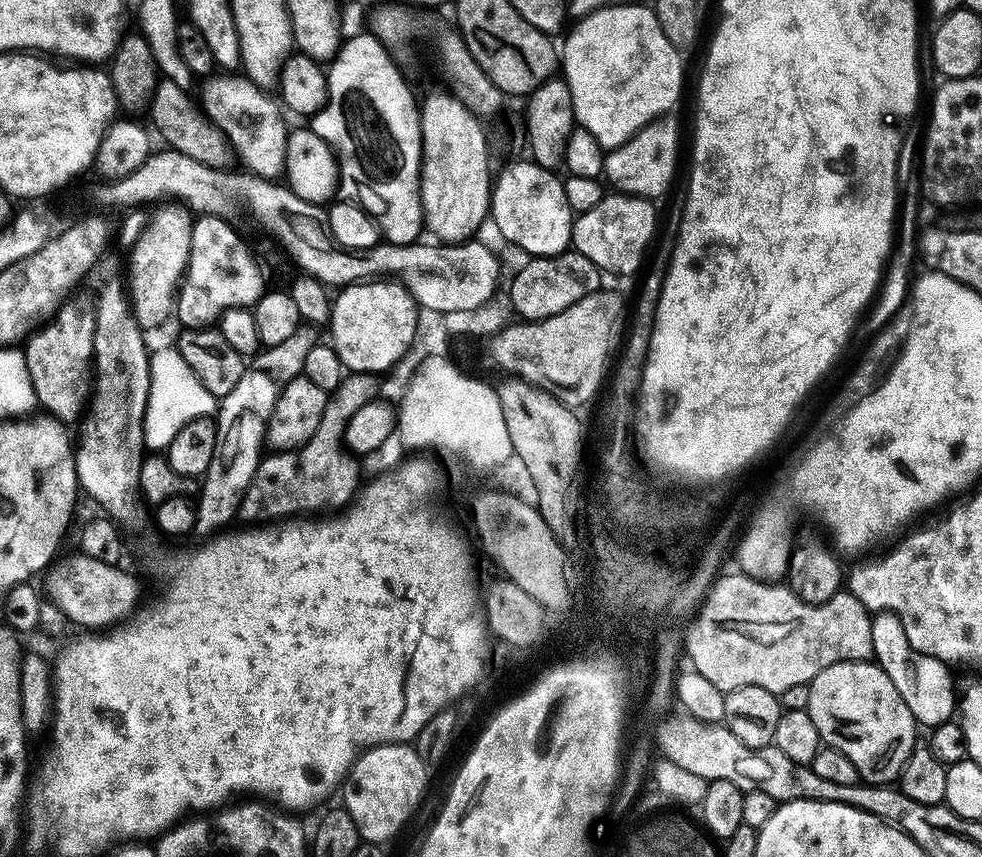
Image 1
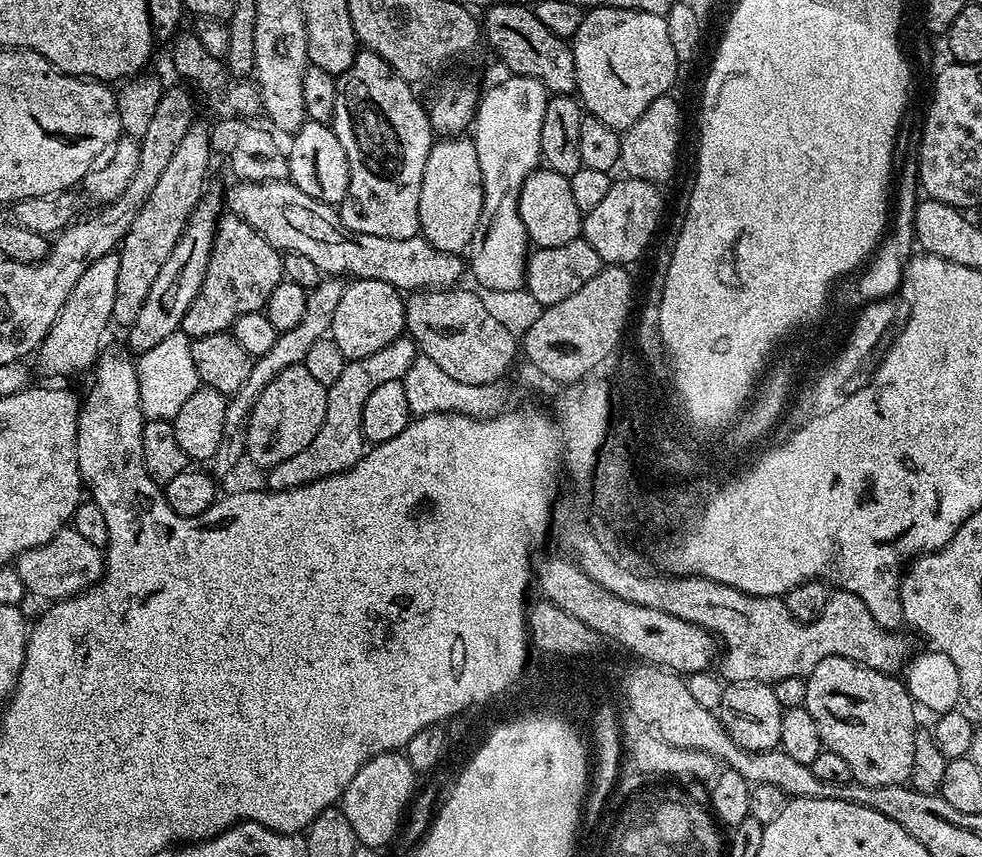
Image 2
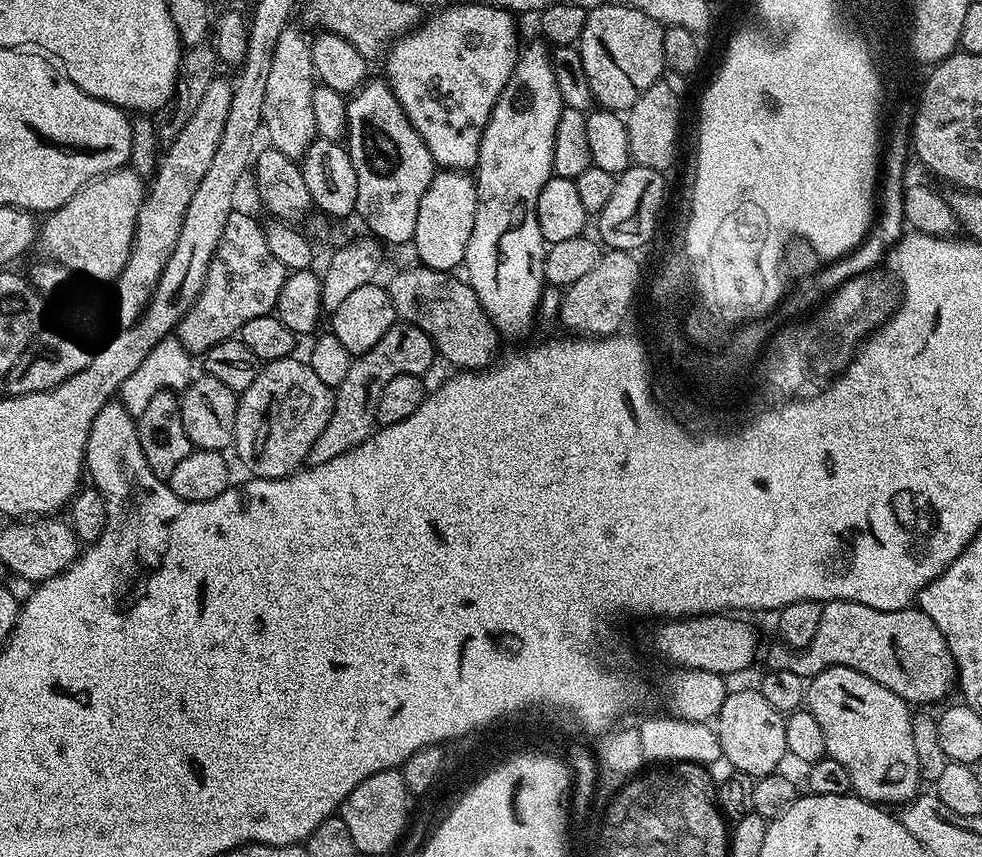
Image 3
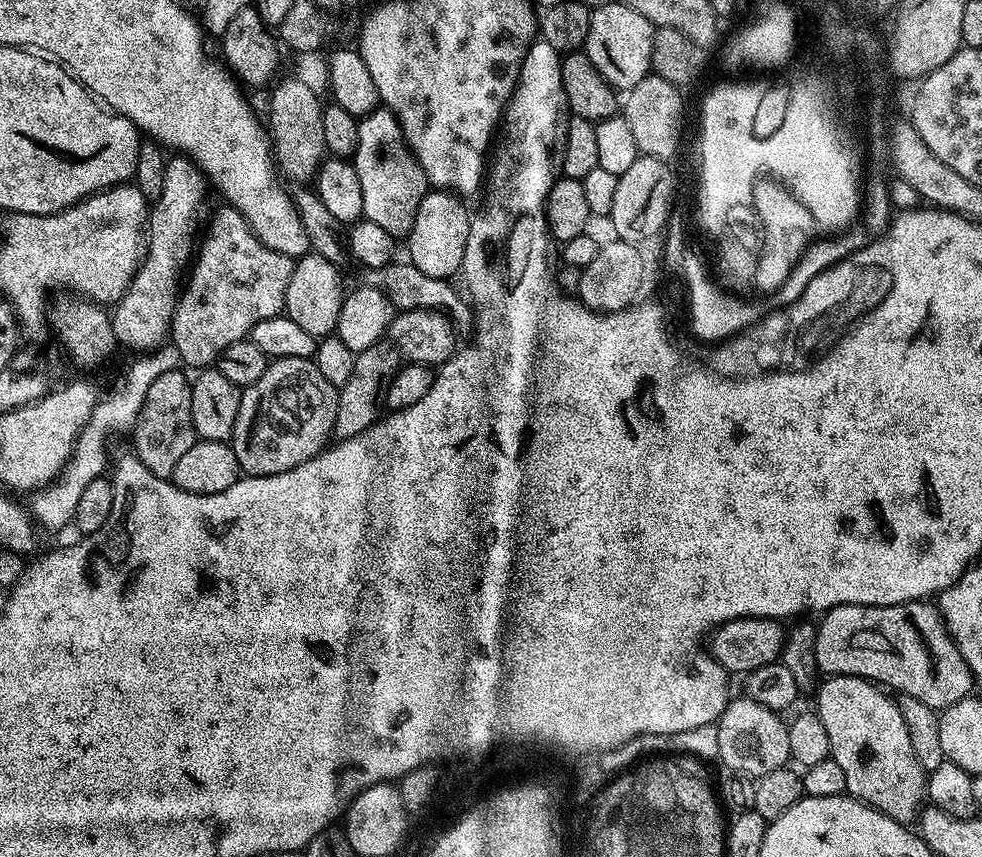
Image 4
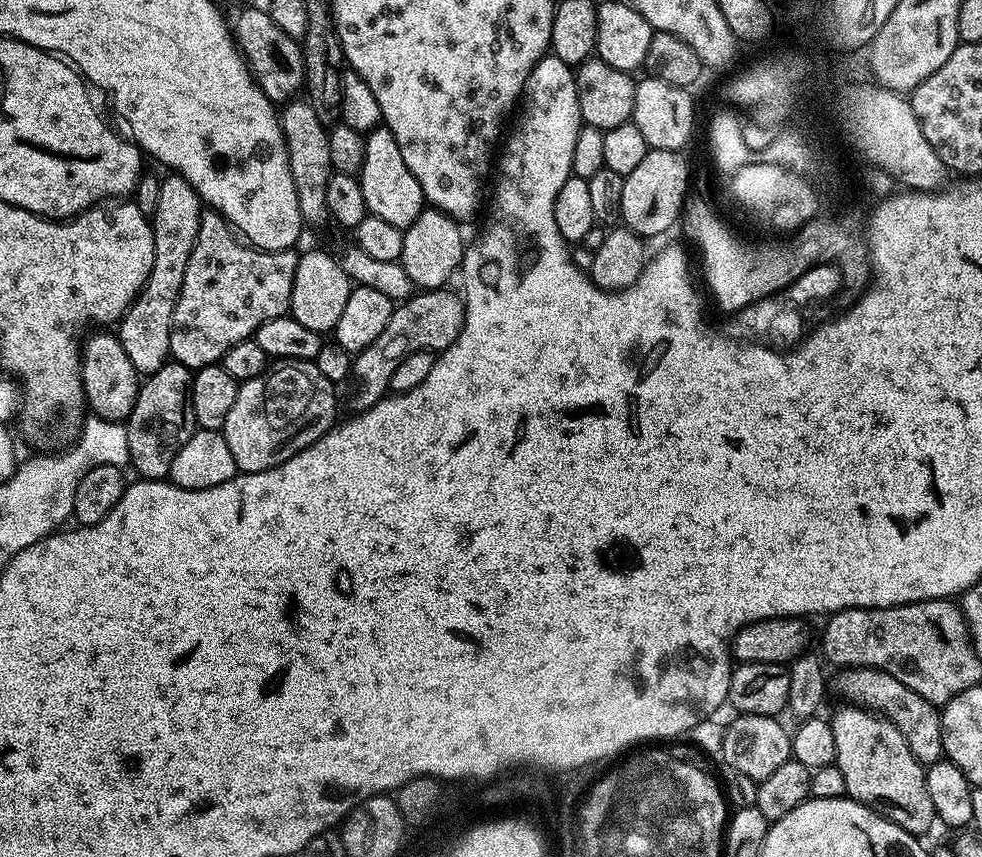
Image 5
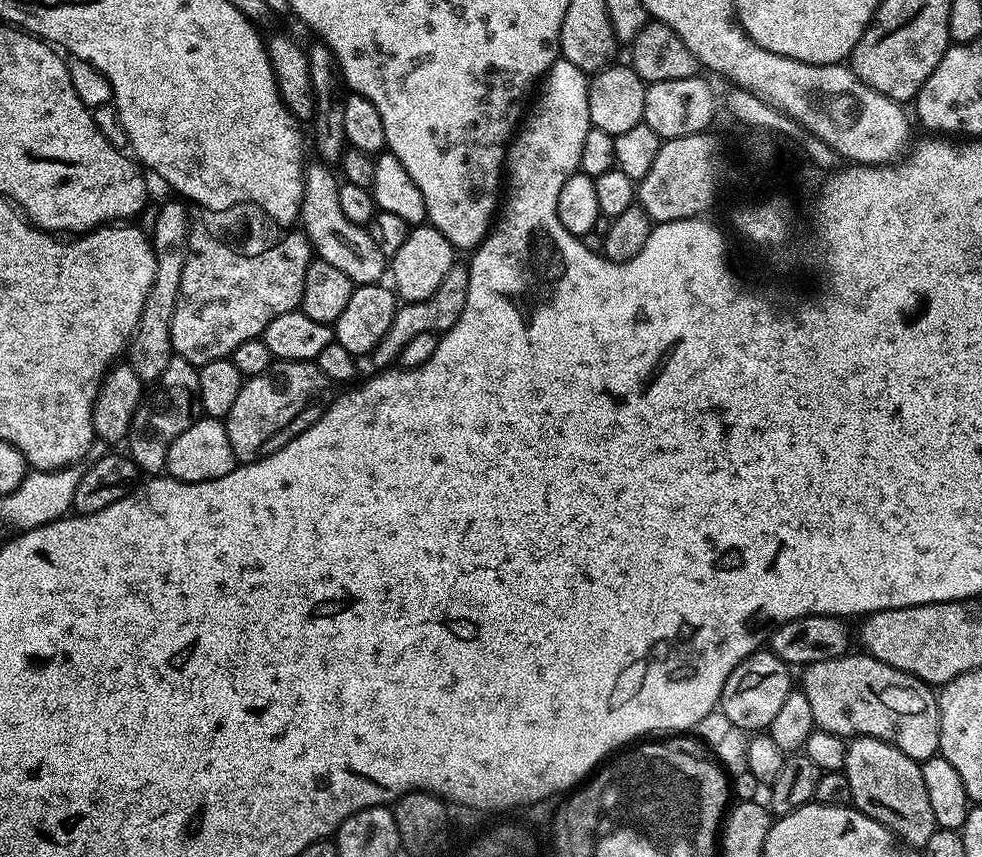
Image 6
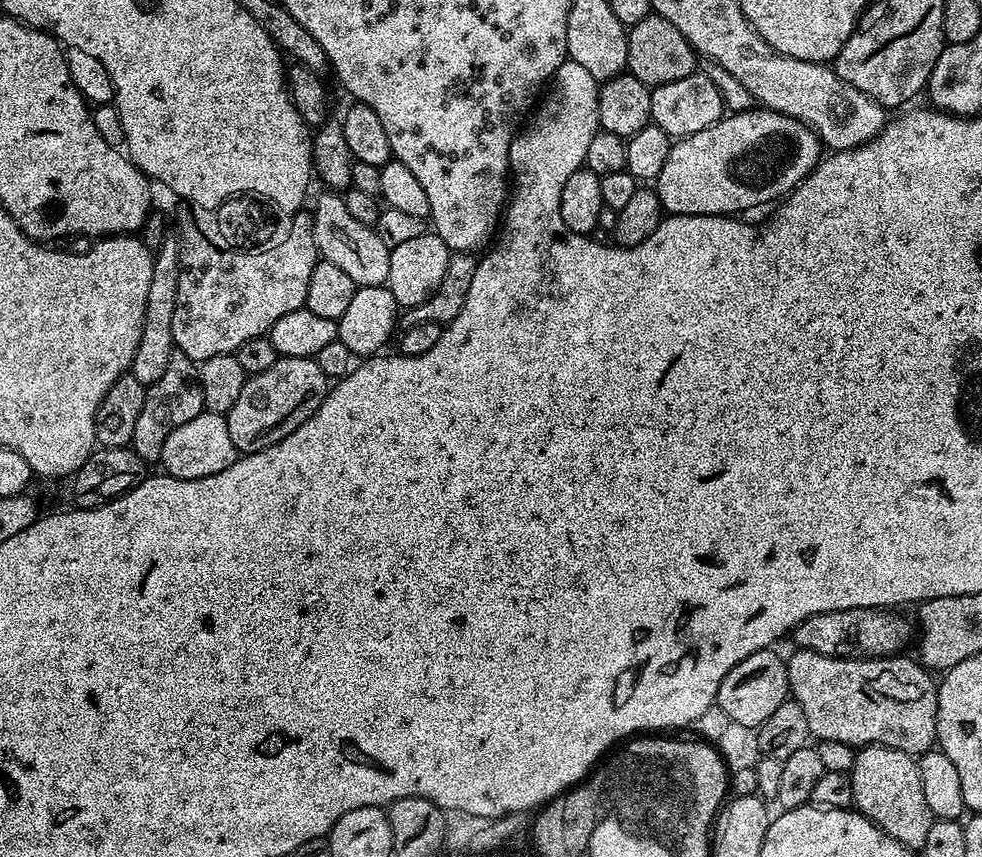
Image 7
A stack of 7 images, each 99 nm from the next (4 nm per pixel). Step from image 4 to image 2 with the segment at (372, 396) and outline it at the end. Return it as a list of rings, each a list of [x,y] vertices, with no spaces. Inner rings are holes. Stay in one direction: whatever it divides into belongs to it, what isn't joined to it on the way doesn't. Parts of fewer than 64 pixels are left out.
[[[401,334],[397,340],[372,355],[361,360],[347,361],[338,382],[327,389],[326,418],[322,422],[322,430],[318,430],[314,442],[310,442],[306,450],[270,469],[267,473],[267,487],[272,490],[301,488],[303,484],[313,484],[315,480],[336,476],[354,467],[366,451],[366,441],[362,434],[362,410],[365,409],[370,394],[374,394],[374,390],[378,390],[382,382],[403,380],[417,355],[416,341]]]

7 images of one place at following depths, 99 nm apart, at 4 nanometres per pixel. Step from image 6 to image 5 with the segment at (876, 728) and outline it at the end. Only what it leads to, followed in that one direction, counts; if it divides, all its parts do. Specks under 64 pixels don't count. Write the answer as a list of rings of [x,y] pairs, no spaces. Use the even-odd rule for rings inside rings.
[[[841,667],[834,680],[837,688],[845,696],[849,705],[877,713],[889,720],[906,738],[906,746],[921,764],[927,766],[936,763],[944,756],[942,726],[940,725],[941,709],[930,703],[922,694],[914,694],[910,686],[902,686],[896,676],[886,674],[877,668]]]

